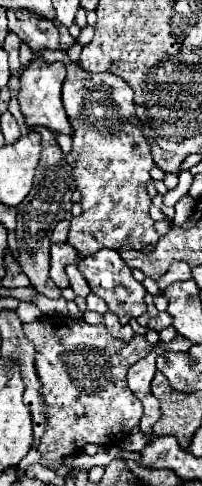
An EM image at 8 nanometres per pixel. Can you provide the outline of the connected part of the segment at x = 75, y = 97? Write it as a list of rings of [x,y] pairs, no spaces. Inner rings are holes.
[[[48,51],[44,55],[46,59],[50,57],[48,61],[62,61],[68,69],[62,87],[62,101],[74,129],[74,143],[70,153],[66,153],[66,161],[72,167],[76,187],[82,195],[82,215],[70,221],[72,227],[68,243],[84,257],[94,255],[102,247],[116,251],[130,247],[140,251],[144,245],[156,243],[160,235],[156,233],[154,219],[148,213],[152,201],[146,193],[154,161],[150,155],[150,143],[146,141],[134,111],[134,91],[124,79],[110,71],[82,71],[62,51]]]

